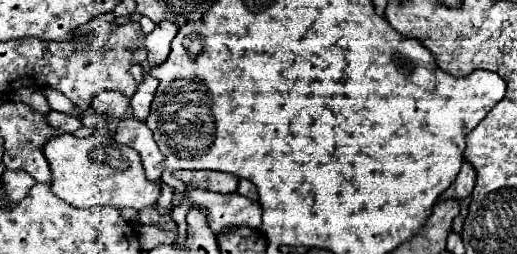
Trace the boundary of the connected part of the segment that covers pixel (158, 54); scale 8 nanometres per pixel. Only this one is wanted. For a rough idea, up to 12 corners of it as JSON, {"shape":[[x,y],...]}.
{"shape":[[160,22],[146,36],[150,66],[168,58],[178,32],[174,22]]}

